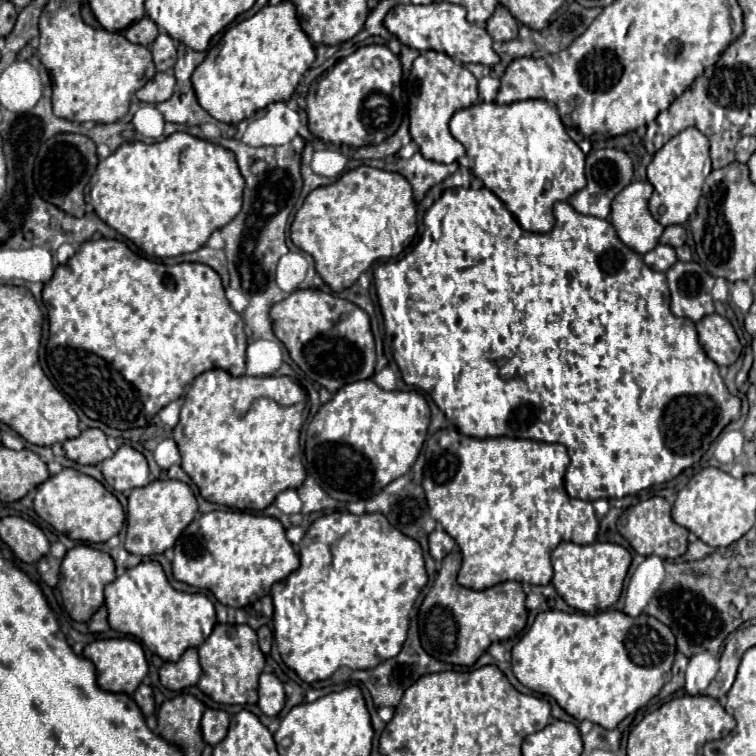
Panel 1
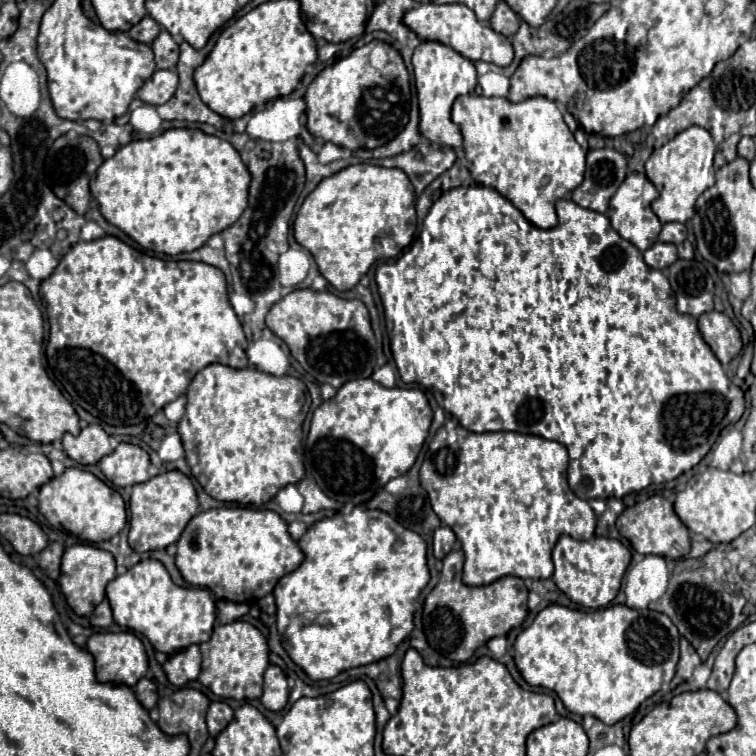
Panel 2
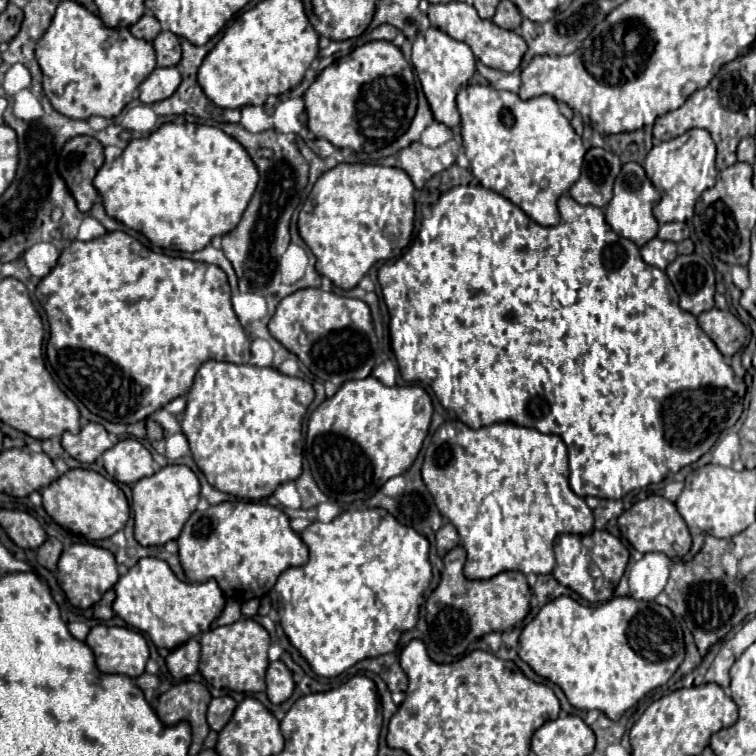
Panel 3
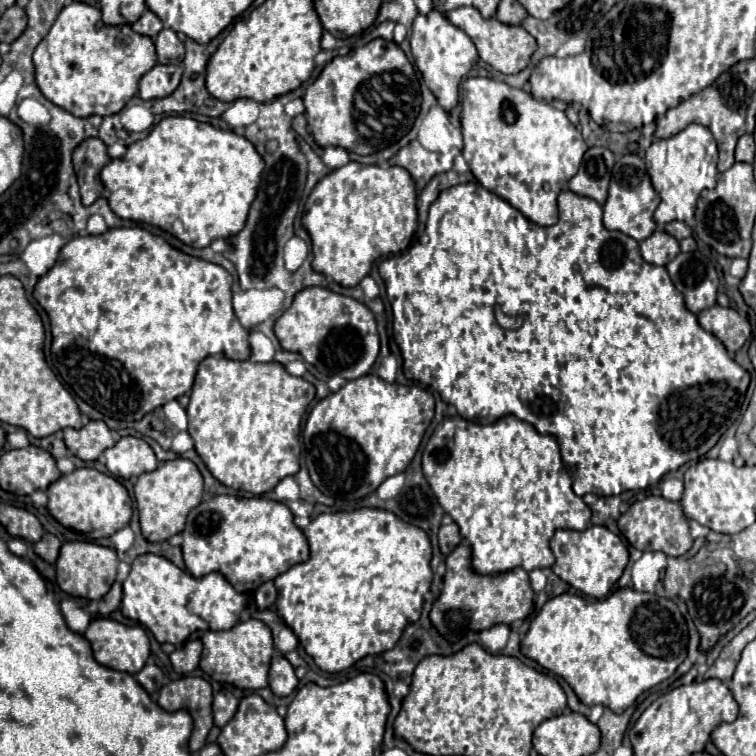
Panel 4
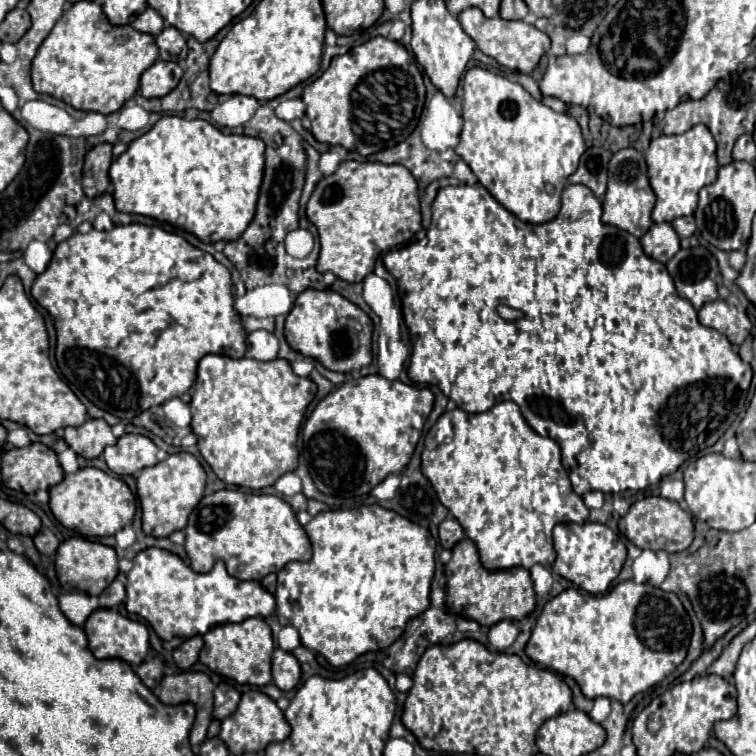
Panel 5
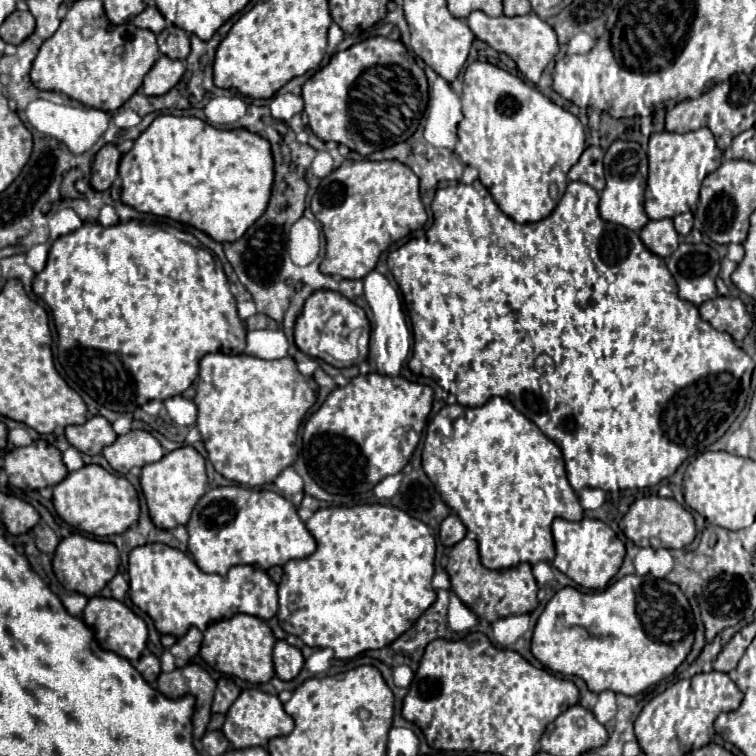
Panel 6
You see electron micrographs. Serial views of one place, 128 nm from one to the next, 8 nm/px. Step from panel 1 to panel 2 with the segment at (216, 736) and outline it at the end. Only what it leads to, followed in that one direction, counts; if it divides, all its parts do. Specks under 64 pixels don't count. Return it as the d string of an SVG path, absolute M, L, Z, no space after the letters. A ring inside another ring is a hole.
M212 702L206 714L210 736L214 738L216 734L220 734L230 724L232 716L234 716L234 710L226 702Z

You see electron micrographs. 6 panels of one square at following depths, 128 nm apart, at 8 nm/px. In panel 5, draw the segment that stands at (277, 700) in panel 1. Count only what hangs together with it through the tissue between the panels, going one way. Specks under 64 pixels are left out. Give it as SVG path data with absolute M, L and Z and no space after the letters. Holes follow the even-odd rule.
M276 648L272 654L272 678L274 684L288 692L300 682L300 662L292 652Z

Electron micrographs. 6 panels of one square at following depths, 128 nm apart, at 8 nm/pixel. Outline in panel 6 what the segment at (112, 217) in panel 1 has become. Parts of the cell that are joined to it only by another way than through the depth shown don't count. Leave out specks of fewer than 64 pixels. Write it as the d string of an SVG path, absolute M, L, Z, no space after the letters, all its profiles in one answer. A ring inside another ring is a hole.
M156 116L140 134L134 148L120 160L118 174L122 178L122 202L154 216L166 216L182 224L190 224L216 242L236 242L264 214L274 182L274 160L268 140L248 132L246 128L218 130L192 116Z

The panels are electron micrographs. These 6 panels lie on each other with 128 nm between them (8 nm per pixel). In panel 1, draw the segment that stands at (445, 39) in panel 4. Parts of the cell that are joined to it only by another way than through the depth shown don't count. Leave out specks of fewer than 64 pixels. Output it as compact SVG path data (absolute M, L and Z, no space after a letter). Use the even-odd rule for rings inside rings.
M428 50L422 52L412 66L408 78L408 96L410 96L410 134L412 140L420 146L420 152L436 162L452 164L460 156L466 156L464 146L450 134L448 122L454 112L468 108L478 98L478 80L474 74L454 58L444 52Z

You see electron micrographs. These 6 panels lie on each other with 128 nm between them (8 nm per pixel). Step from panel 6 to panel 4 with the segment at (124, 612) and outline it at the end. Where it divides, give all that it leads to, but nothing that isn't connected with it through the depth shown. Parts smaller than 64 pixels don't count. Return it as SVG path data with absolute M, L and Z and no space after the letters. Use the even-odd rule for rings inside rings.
M94 618L88 626L88 630L84 632L84 636L88 638L94 658L114 670L120 672L128 672L128 674L136 674L140 672L140 668L146 664L146 658L150 656L150 644L148 644L148 634L142 626L126 626L122 622L116 622L112 618Z

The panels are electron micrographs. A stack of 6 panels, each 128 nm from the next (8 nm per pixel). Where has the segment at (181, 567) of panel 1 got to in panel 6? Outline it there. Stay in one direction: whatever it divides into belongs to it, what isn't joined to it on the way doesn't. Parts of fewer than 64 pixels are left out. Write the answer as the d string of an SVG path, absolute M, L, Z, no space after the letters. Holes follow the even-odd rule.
M242 486L212 488L194 506L186 528L190 534L188 550L194 562L200 566L200 570L222 574L222 576L232 566L238 566L238 564L254 564L262 570L268 570L272 566L284 566L288 560L294 560L294 558L308 558L316 550L316 540L308 532L300 516L296 514L296 506L288 502L284 496L274 494L272 490L252 490Z

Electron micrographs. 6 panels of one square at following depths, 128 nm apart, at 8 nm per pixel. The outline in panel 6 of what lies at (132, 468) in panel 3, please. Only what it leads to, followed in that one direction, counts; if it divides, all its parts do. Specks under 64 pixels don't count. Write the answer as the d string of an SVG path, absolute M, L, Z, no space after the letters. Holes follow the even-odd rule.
M132 430L124 436L118 436L116 442L106 446L102 454L116 472L126 474L134 466L142 468L146 464L158 462L164 456L164 448L150 432Z

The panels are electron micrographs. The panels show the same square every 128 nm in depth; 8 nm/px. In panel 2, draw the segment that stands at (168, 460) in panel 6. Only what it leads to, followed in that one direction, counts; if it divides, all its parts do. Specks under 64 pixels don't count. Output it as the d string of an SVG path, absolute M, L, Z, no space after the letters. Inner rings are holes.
M180 470L158 474L146 482L134 486L130 496L130 534L128 542L136 552L162 550L174 544L188 520L198 512L198 496L192 480Z

